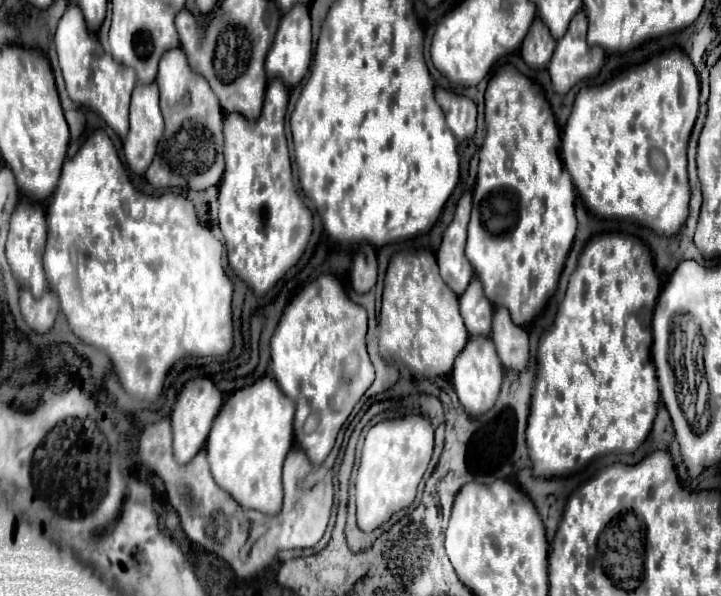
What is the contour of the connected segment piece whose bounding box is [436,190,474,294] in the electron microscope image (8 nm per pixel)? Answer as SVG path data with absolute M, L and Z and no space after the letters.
M468 190L460 196L454 218L452 218L450 226L444 230L442 244L436 254L438 266L440 266L440 276L456 294L462 294L474 276L472 264L468 262L468 258L464 254L470 208L472 208L472 192Z

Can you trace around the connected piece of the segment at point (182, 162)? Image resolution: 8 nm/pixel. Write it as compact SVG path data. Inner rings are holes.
M180 46L166 50L162 54L156 84L160 88L160 110L166 122L166 140L174 144L170 148L158 148L158 154L154 156L154 162L146 172L146 180L154 188L180 186L192 190L206 190L210 186L216 186L224 172L224 156L222 156L224 110L220 110L216 94L210 90L208 82L188 66L188 58ZM184 92L190 92L192 102L188 108L176 112L174 106L184 96Z

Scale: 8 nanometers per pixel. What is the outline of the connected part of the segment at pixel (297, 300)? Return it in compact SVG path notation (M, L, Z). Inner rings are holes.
M322 274L310 288L302 290L294 296L294 300L286 306L278 328L274 330L270 350L272 362L270 372L276 378L282 392L294 400L296 416L294 416L294 436L296 444L306 450L308 458L314 464L322 464L330 454L336 436L350 416L352 408L358 404L362 394L374 382L374 366L368 358L366 350L366 332L368 332L368 314L362 306L348 300L346 290L334 274Z

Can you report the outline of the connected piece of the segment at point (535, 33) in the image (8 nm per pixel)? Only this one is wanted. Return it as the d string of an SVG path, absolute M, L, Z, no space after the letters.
M536 18L536 22L532 22L528 38L524 38L522 42L522 58L530 68L546 68L552 54L556 48L556 38L552 38L550 30L544 26L544 22L540 22L540 18Z

